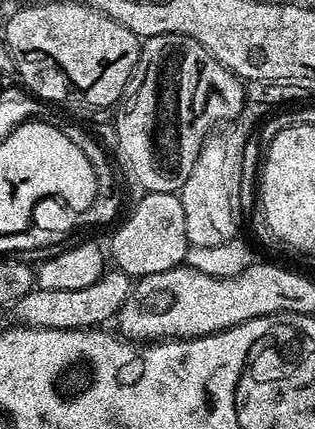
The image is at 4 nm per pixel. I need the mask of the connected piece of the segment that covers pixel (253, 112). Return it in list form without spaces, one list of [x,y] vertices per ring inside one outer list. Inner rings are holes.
[[[260,102],[243,103],[237,116],[225,126],[211,131],[202,144],[196,166],[192,166],[192,174],[188,174],[188,182],[184,182],[180,193],[184,206],[184,230],[191,245],[220,246],[239,235],[238,223],[244,216],[244,209],[240,206],[244,146],[252,139],[253,132],[250,131],[253,130],[254,123],[256,128],[267,112],[267,105]]]

